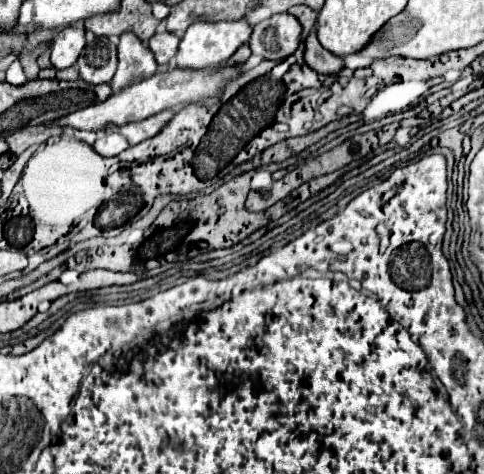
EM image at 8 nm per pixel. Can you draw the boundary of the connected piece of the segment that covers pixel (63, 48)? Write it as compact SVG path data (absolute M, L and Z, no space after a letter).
M70 25L54 37L50 61L56 69L66 69L76 63L78 55L82 53L82 49L86 45L84 35L86 35L84 25Z

